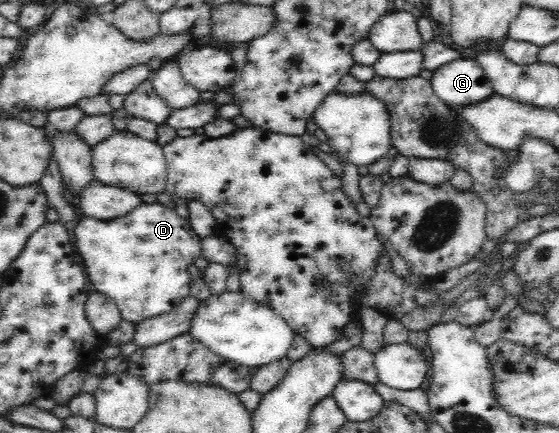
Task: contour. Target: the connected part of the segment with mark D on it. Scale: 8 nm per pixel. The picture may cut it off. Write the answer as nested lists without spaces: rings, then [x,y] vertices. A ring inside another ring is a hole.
[[[158,201],[149,204],[143,203],[140,206],[137,206],[135,210],[131,210],[128,214],[123,215],[123,217],[111,219],[108,222],[102,222],[95,218],[91,219],[91,217],[83,215],[81,219],[78,219],[73,230],[73,237],[75,237],[73,245],[77,247],[77,254],[81,256],[86,275],[90,280],[91,290],[109,297],[119,309],[121,319],[134,324],[143,322],[145,319],[170,313],[173,311],[173,308],[176,308],[187,296],[191,296],[190,284],[192,282],[188,268],[195,265],[195,259],[202,257],[202,247],[199,237],[191,229],[188,220],[181,218],[173,207],[168,208]]]

